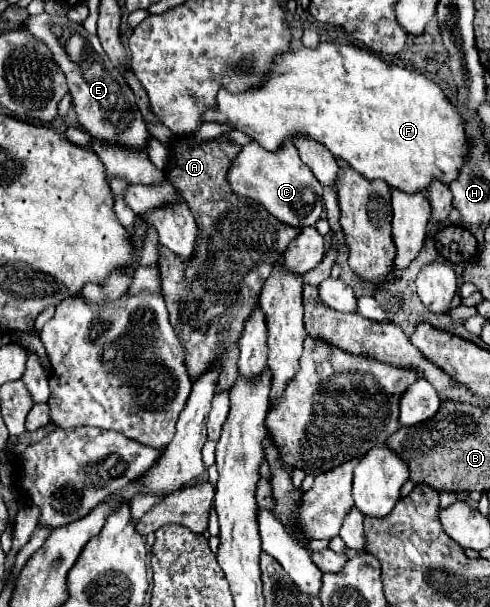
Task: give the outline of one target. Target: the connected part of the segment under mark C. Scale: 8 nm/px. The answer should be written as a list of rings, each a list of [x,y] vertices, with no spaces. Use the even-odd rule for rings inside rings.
[[[256,141],[244,145],[230,165],[228,183],[234,193],[256,199],[286,225],[314,225],[322,213],[322,185],[318,185],[318,179],[310,173],[310,167],[300,161],[292,141],[286,141],[278,151],[280,153],[270,153],[262,149]]]

